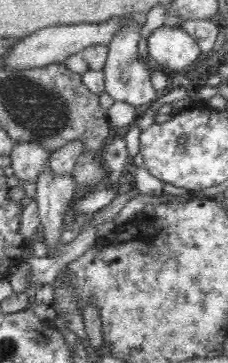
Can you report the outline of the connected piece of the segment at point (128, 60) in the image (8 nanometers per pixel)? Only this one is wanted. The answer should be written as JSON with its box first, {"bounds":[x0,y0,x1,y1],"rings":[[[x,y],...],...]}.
{"bounds":[105,24,157,106],"rings":[[[137,24],[127,26],[116,33],[108,47],[105,70],[105,89],[109,99],[129,105],[141,106],[157,100],[157,92],[151,83],[150,72],[137,61],[137,50],[141,33]]]}

